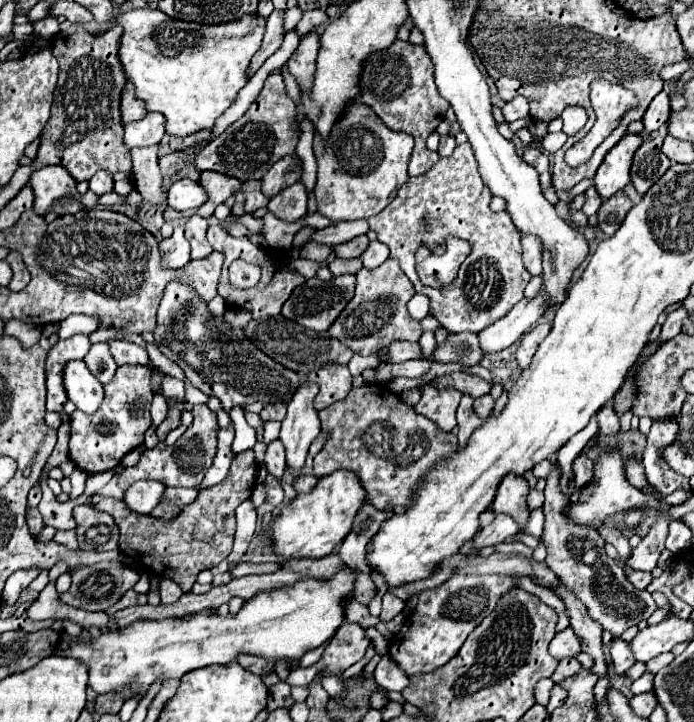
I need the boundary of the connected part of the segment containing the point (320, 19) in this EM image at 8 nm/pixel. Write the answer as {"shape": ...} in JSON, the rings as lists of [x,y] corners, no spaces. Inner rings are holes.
{"shape":[[[322,9],[306,11],[304,17],[300,19],[300,23],[296,25],[296,31],[298,31],[300,35],[306,35],[308,31],[312,31],[312,27],[318,27],[318,25],[322,25],[322,23],[326,23],[326,21],[330,21],[330,17],[326,15],[326,11],[322,11]]]}

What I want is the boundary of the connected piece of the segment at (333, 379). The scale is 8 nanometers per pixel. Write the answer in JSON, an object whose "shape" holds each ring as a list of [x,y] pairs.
{"shape":[[[326,365],[322,369],[316,369],[314,373],[308,373],[306,381],[320,387],[314,399],[314,407],[318,411],[332,405],[334,401],[344,399],[352,389],[352,375],[346,365]]]}

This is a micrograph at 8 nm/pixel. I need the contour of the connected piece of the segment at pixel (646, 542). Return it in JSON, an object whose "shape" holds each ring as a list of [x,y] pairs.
{"shape":[[[658,519],[650,531],[644,535],[642,543],[632,549],[632,555],[628,559],[628,565],[642,571],[652,571],[656,567],[656,561],[664,549],[664,539],[668,535],[668,519]]]}

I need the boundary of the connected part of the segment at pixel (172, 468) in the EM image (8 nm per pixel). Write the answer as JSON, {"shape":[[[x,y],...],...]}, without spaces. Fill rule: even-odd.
{"shape":[[[194,405],[192,415],[194,415],[192,425],[186,429],[186,433],[174,445],[166,445],[164,441],[160,441],[154,449],[146,449],[134,467],[122,467],[122,471],[118,473],[118,485],[122,491],[126,491],[134,481],[140,481],[140,479],[154,479],[154,481],[164,483],[166,487],[198,489],[198,485],[202,483],[202,479],[204,479],[206,471],[210,469],[212,459],[216,455],[220,425],[218,425],[216,413],[210,411],[208,405]]]}

